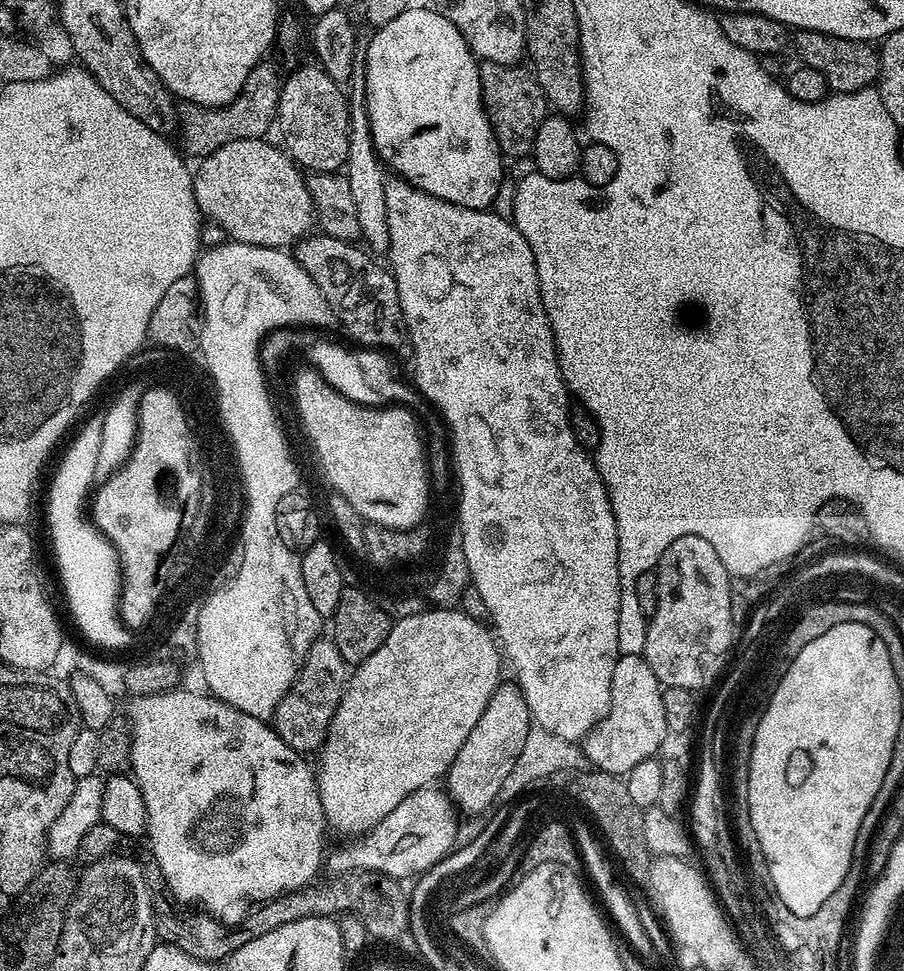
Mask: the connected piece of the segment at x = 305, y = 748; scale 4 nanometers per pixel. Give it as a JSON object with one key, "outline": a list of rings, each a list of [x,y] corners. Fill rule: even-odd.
{"outline":[[[318,638],[310,646],[310,650],[304,659],[304,665],[300,667],[300,672],[294,677],[292,684],[288,687],[288,693],[281,698],[276,707],[276,711],[270,717],[270,723],[276,732],[296,752],[301,754],[315,753],[324,744],[328,736],[328,727],[334,718],[334,710],[338,710],[338,702],[344,693],[344,687],[348,685],[350,666],[343,660],[342,654],[338,652],[338,646],[332,638]]]}

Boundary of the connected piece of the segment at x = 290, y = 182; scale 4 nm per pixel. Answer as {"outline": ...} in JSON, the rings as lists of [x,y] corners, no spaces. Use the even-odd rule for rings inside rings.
{"outline":[[[267,139],[259,140],[239,140],[238,142],[226,142],[226,146],[222,146],[218,150],[214,150],[210,155],[203,157],[199,161],[200,165],[195,165],[194,175],[192,178],[192,189],[194,190],[194,198],[200,207],[201,217],[207,218],[217,228],[225,231],[227,239],[237,244],[253,244],[259,248],[275,248],[277,250],[288,250],[297,242],[309,235],[314,228],[314,209],[312,199],[310,198],[310,190],[308,189],[308,181],[305,173],[301,171],[295,160],[288,155],[283,147],[275,148],[272,144],[267,144]]]}

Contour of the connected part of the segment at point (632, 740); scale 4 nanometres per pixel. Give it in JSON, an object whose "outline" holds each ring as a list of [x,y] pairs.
{"outline":[[[643,655],[621,656],[614,666],[612,704],[608,708],[608,713],[582,741],[584,752],[588,755],[589,762],[593,764],[591,767],[610,776],[623,777],[630,770],[634,770],[638,762],[653,759],[668,732],[666,713],[662,711],[662,685],[658,682],[658,678],[654,678],[654,670],[650,670]]]}

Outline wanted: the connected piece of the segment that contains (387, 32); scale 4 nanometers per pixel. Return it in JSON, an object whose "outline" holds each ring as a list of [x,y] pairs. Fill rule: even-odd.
{"outline":[[[409,6],[402,14],[398,14],[398,18],[386,22],[386,26],[375,29],[371,34],[373,36],[368,36],[366,40],[368,49],[365,58],[365,105],[368,107],[369,122],[372,124],[373,144],[385,169],[396,171],[393,173],[399,179],[410,182],[418,190],[422,190],[434,198],[454,202],[454,206],[491,209],[495,205],[492,203],[495,202],[500,187],[504,184],[504,163],[506,160],[494,138],[494,130],[486,118],[486,110],[482,102],[482,82],[480,81],[478,58],[470,50],[466,38],[462,38],[458,26],[454,26],[454,22],[450,22],[441,12],[437,12],[435,7],[416,8],[416,6]]]}

